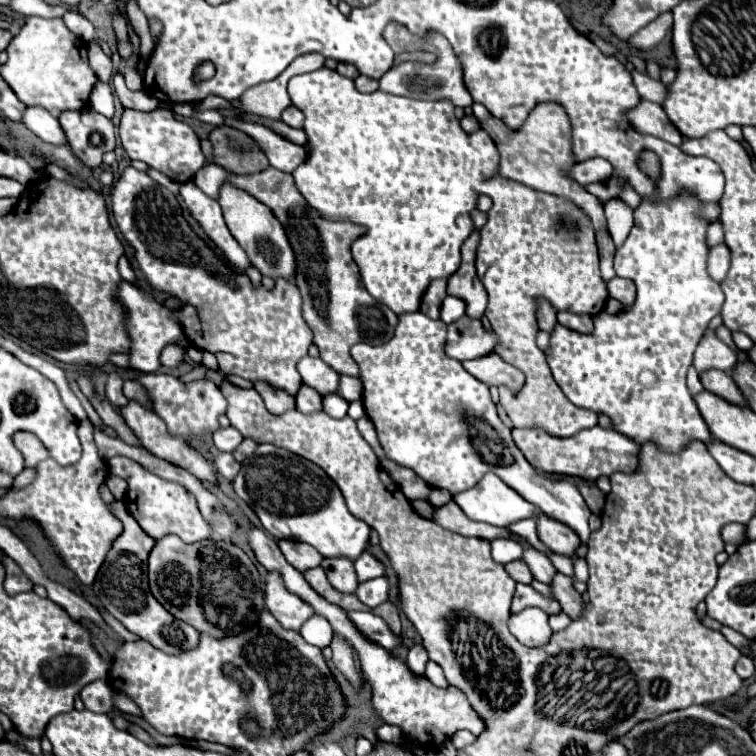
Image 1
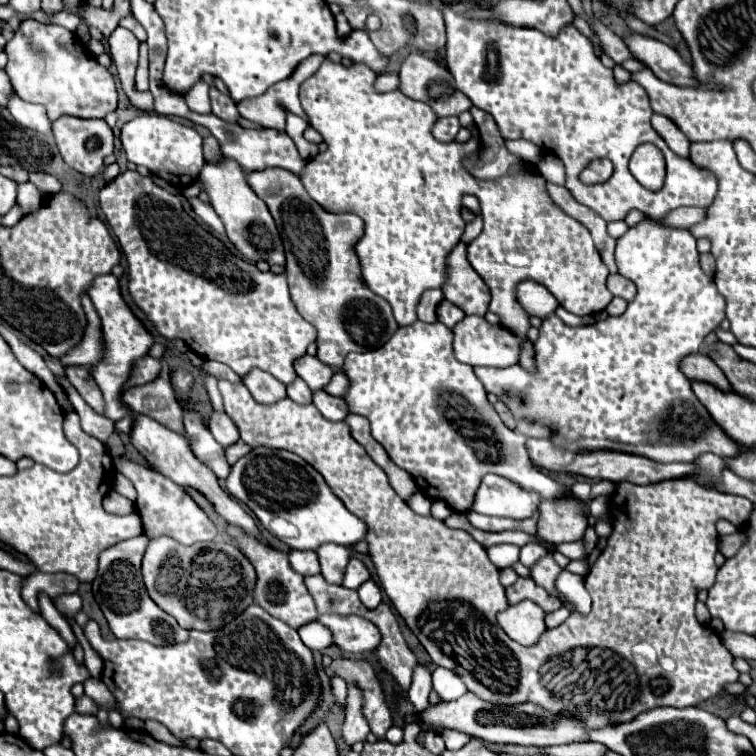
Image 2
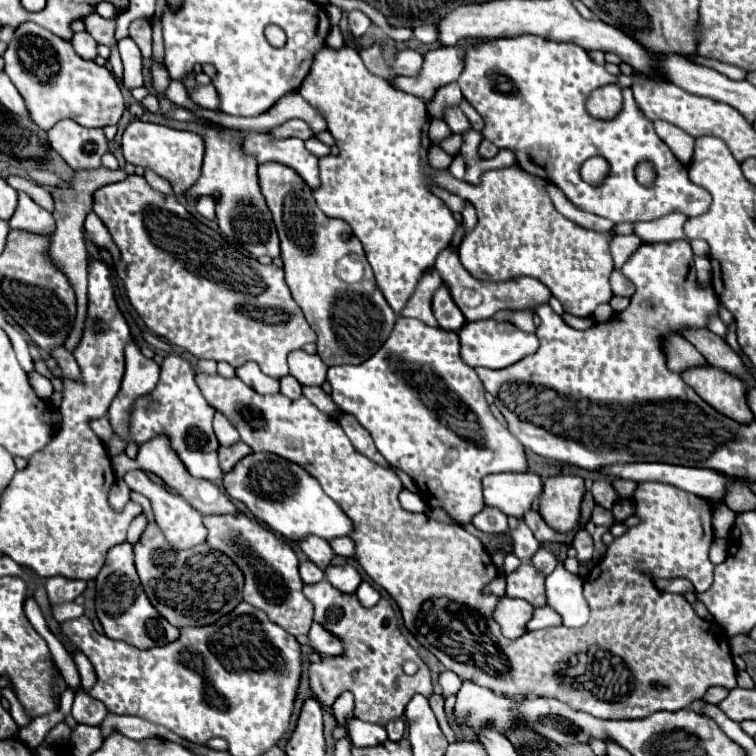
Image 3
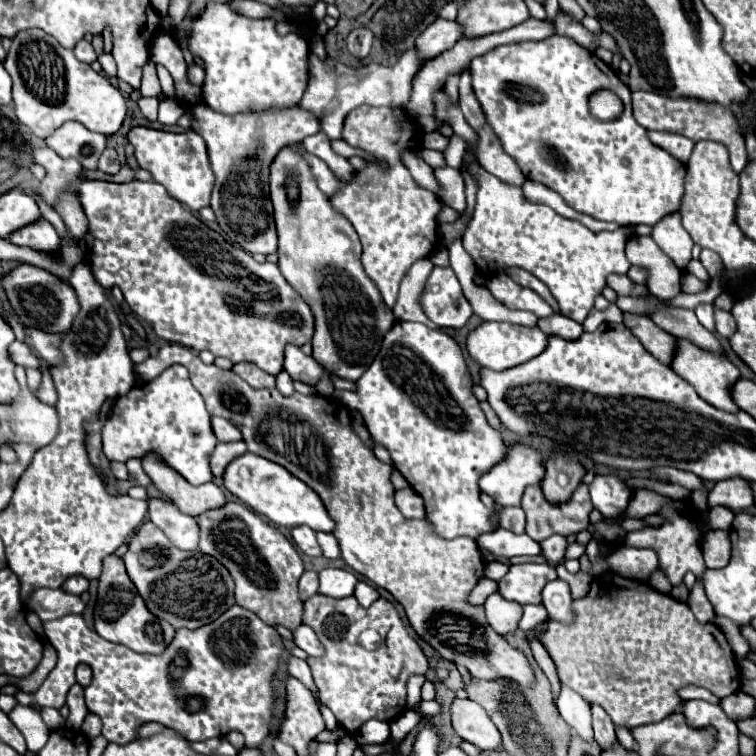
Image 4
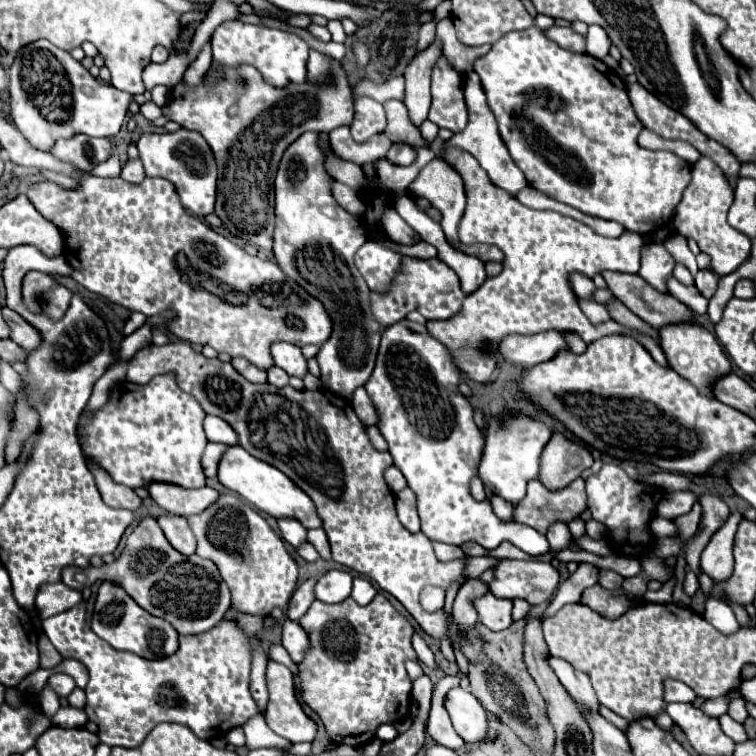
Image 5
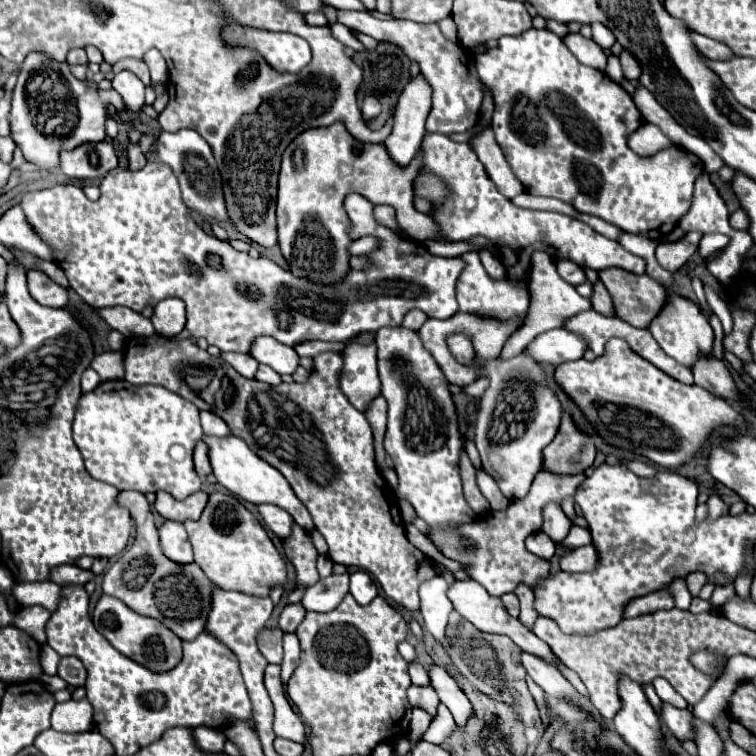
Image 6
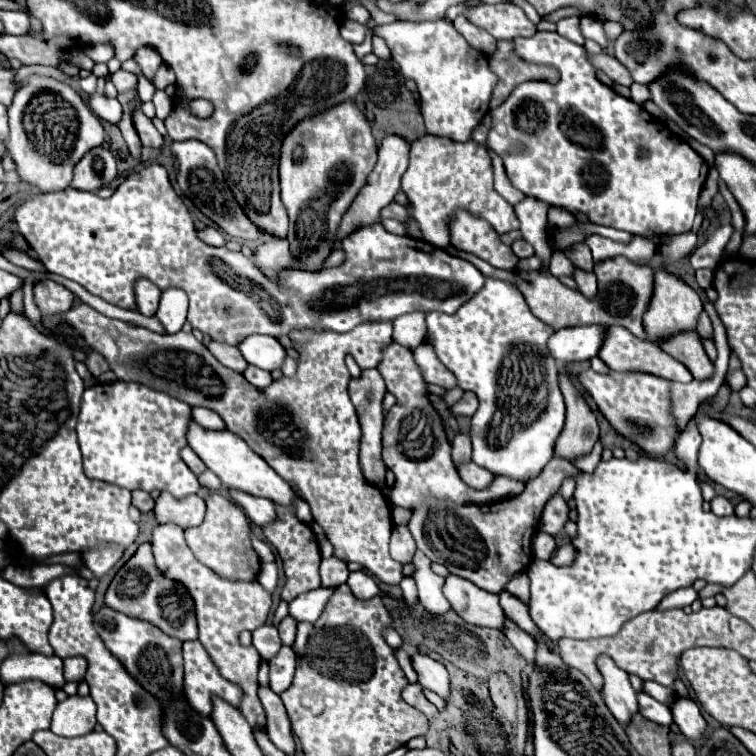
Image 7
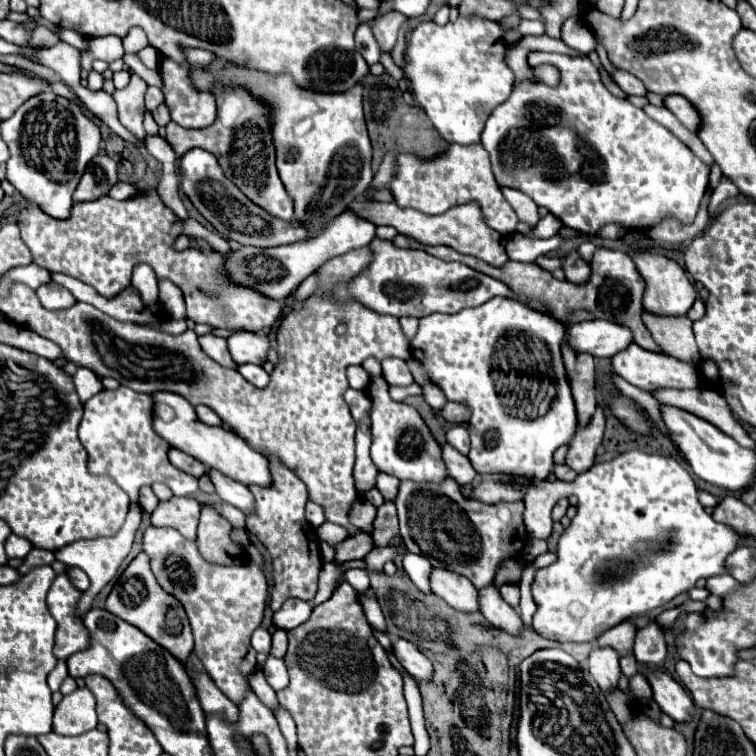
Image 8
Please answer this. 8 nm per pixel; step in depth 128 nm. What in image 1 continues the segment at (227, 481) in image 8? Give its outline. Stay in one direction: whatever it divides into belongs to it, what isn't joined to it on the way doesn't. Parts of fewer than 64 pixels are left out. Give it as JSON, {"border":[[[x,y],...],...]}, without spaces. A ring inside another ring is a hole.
{"border":[[[334,556],[334,558],[324,558],[320,564],[326,570],[328,582],[340,590],[340,592],[356,592],[358,580],[354,572],[354,564],[346,556]]]}

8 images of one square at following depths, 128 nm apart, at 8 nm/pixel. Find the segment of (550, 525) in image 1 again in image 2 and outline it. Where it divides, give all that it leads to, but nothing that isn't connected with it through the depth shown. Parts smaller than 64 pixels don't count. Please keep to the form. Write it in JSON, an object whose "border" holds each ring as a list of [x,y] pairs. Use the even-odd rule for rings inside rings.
{"border":[[[572,494],[560,500],[542,500],[538,506],[538,536],[554,544],[580,540],[588,528],[580,504],[582,502]]]}

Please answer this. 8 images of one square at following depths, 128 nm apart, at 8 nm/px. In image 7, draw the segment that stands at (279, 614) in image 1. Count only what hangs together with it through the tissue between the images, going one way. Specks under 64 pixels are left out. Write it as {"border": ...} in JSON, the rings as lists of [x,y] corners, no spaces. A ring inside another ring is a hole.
{"border":[[[210,494],[206,498],[204,522],[186,530],[186,542],[194,556],[214,572],[220,572],[220,576],[232,576],[234,580],[256,580],[260,560],[250,544],[250,522],[242,508],[232,504],[228,498],[220,494]]]}

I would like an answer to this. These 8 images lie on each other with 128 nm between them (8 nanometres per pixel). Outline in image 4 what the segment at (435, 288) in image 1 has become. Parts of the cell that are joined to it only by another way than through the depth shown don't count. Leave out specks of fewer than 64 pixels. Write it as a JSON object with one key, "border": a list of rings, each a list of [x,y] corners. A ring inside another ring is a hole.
{"border":[[[429,258],[417,260],[403,278],[396,306],[392,308],[396,320],[412,320],[412,322],[422,322],[428,328],[434,328],[434,324],[424,316],[420,308],[420,296],[424,284],[431,274],[434,265]]]}

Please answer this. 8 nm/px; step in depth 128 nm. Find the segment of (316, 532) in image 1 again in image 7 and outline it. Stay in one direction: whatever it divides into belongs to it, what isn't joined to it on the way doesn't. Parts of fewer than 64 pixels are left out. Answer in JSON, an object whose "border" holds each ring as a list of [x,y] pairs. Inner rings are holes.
{"border":[[[190,420],[188,430],[186,430],[186,440],[188,440],[188,446],[222,480],[222,484],[226,488],[236,488],[236,490],[248,492],[252,496],[262,496],[262,498],[268,498],[268,500],[278,502],[278,504],[284,504],[284,506],[294,504],[296,506],[296,516],[302,522],[306,522],[306,524],[312,522],[310,506],[292,492],[292,488],[288,486],[288,482],[282,476],[278,476],[264,462],[264,458],[260,458],[256,452],[252,452],[252,448],[242,438],[238,438],[236,434],[232,434],[230,430],[218,430],[218,432],[216,430],[204,430],[194,420]]]}

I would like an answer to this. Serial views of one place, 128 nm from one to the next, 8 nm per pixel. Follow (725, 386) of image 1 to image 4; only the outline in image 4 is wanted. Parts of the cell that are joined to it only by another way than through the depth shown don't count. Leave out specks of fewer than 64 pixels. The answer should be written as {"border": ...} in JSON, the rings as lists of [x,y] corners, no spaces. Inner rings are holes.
{"border":[[[624,314],[624,322],[626,328],[630,328],[630,332],[640,340],[640,344],[660,362],[670,364],[674,350],[676,350],[676,338],[668,332],[664,332],[662,328],[658,328],[648,316],[640,316],[640,314]]]}

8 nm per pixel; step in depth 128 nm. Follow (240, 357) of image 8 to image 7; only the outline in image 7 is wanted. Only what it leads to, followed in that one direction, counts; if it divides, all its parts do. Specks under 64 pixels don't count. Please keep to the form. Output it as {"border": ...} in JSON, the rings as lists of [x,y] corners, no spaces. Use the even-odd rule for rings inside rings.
{"border":[[[252,334],[246,336],[238,350],[242,352],[244,360],[252,366],[258,366],[262,370],[278,370],[282,366],[282,360],[286,356],[284,348],[280,346],[280,342],[274,336],[264,336],[264,334]]]}

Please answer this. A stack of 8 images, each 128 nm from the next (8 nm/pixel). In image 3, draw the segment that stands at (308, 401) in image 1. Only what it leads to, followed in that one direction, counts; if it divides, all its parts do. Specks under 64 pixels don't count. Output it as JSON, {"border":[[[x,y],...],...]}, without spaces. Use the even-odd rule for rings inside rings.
{"border":[[[284,376],[284,378],[280,380],[280,392],[282,392],[284,396],[288,396],[288,398],[300,398],[300,396],[302,396],[300,388],[302,388],[302,384],[300,384],[294,376]]]}

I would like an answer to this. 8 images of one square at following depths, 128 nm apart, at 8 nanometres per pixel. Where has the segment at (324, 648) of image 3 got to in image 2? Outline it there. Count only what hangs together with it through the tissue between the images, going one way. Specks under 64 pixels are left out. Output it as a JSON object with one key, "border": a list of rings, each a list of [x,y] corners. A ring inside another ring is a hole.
{"border":[[[318,616],[318,622],[332,632],[332,644],[344,652],[362,654],[376,648],[380,640],[378,628],[362,616]]]}

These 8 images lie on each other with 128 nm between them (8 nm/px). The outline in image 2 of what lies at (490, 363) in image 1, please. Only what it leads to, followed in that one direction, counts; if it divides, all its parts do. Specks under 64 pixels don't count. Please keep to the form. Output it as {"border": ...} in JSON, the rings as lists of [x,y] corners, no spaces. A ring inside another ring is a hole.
{"border":[[[656,220],[630,228],[618,240],[616,264],[618,272],[634,282],[638,294],[622,316],[608,316],[590,326],[568,326],[556,314],[550,314],[542,320],[540,338],[534,342],[536,372],[514,364],[508,368],[478,366],[474,374],[486,392],[496,394],[508,406],[516,420],[532,420],[552,428],[550,442],[572,452],[614,450],[644,456],[654,462],[694,462],[706,452],[724,460],[736,458],[748,448],[734,442],[712,420],[692,388],[688,390],[688,378],[678,368],[680,360],[690,352],[698,352],[700,342],[726,318],[724,296],[716,290],[714,280],[702,272],[698,256],[696,238],[688,230],[666,228]]]}

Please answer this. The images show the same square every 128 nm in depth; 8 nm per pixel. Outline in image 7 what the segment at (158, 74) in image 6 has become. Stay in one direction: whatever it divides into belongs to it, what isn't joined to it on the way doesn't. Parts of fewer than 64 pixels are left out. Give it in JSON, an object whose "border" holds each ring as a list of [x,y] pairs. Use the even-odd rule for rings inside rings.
{"border":[[[150,46],[138,48],[132,58],[136,60],[136,64],[140,66],[140,70],[142,70],[142,74],[144,74],[146,78],[152,78],[154,72],[156,72],[156,70],[160,68],[160,64],[162,64],[162,56],[160,56],[154,48],[150,48]],[[156,90],[152,102],[154,102],[154,106],[156,106],[156,118],[166,120],[166,116],[168,116],[170,110],[172,110],[172,98],[170,98],[166,92]]]}

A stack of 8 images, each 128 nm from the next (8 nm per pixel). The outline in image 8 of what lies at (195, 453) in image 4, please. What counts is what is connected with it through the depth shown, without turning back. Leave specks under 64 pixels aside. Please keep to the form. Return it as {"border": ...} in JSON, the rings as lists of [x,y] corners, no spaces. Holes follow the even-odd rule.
{"border":[[[120,386],[118,390],[100,390],[84,404],[78,438],[90,456],[90,472],[112,476],[128,494],[132,506],[138,506],[138,490],[154,482],[166,484],[174,496],[192,496],[198,490],[198,478],[170,464],[170,444],[152,428],[152,400],[148,394],[132,392],[132,388],[126,386]]]}

